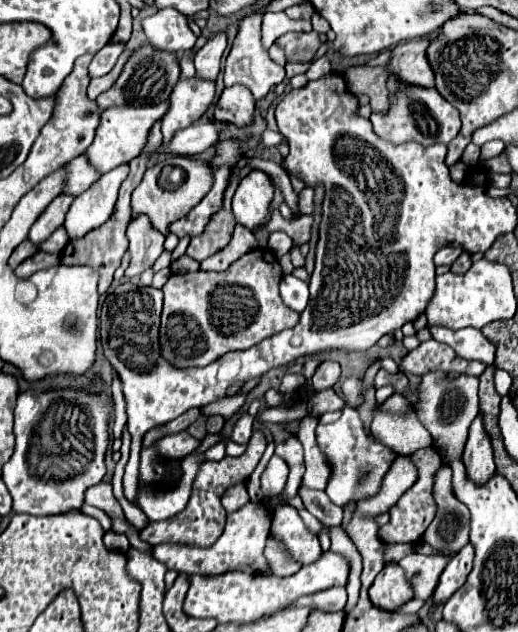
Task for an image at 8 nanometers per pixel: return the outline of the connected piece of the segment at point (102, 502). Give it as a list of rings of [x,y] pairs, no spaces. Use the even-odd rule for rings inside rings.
[[[98,483],[98,485],[90,487],[90,489],[86,491],[86,495],[84,495],[84,503],[86,503],[86,505],[96,505],[96,507],[108,511],[108,513],[112,515],[112,519],[114,519],[114,525],[112,525],[114,531],[126,533],[128,539],[130,539],[130,545],[136,547],[138,551],[149,554],[152,553],[152,546],[144,541],[140,541],[140,539],[138,539],[138,531],[136,531],[132,525],[126,523],[124,513],[122,513],[122,507],[120,507],[120,503],[116,501],[110,483]]]

